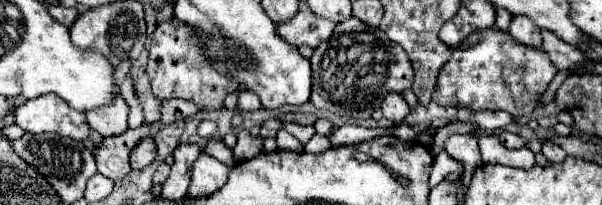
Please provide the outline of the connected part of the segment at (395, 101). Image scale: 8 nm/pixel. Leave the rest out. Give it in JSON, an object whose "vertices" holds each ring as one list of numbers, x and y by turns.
{"vertices":[[389,93,381,103,381,111,387,119,401,123,405,119,405,115,409,113,409,105,405,103,405,99,399,93]]}

